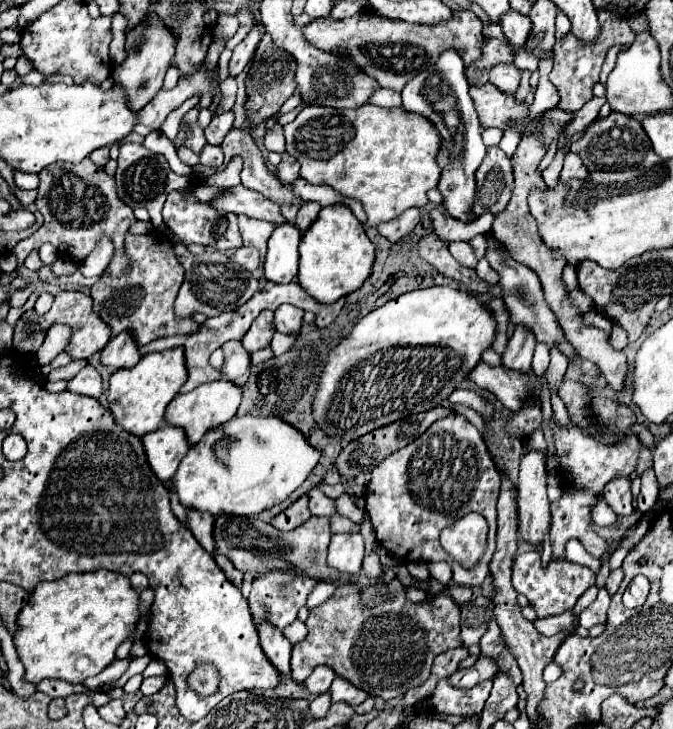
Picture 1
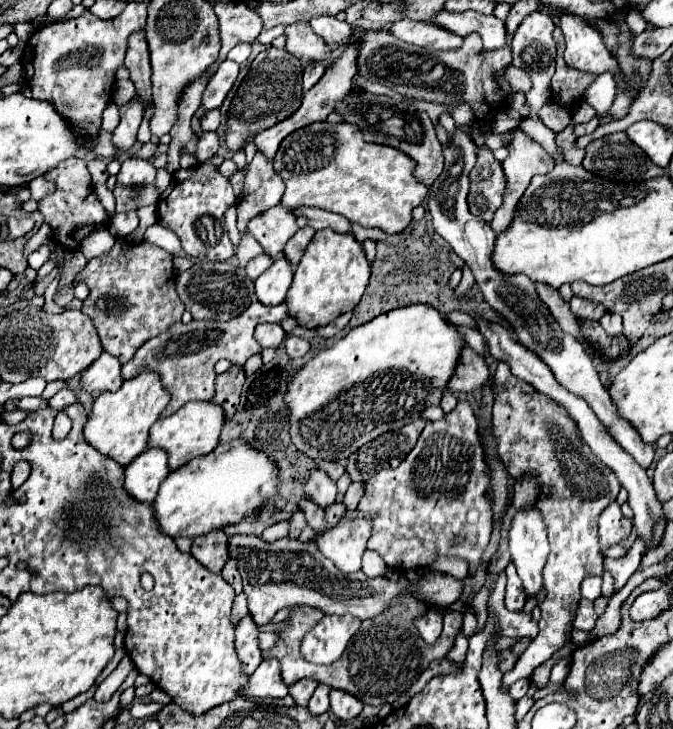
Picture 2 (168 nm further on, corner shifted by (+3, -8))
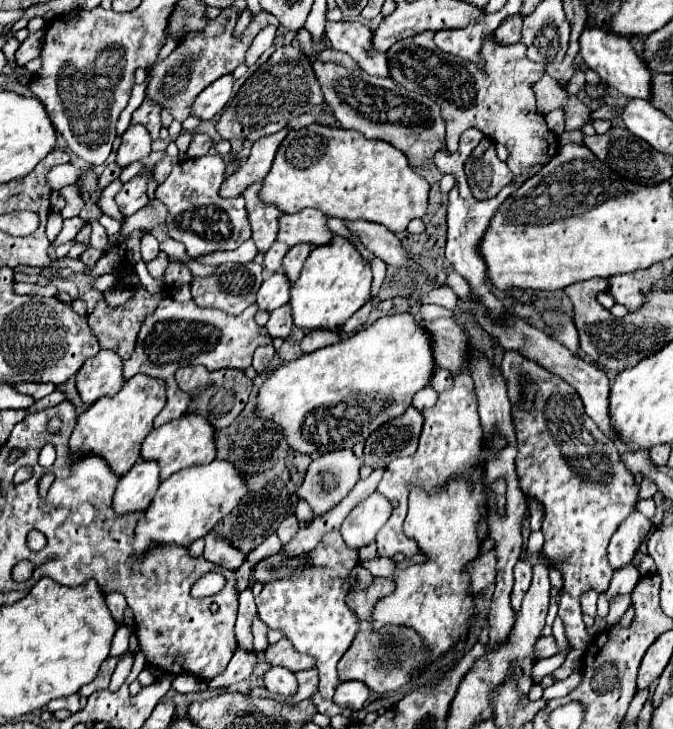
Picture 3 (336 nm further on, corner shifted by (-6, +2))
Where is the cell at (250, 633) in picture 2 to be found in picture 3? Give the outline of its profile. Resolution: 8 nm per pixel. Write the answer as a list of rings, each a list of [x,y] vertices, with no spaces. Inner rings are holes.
[[[237,650],[233,654],[229,666],[219,676],[215,676],[215,680],[209,682],[209,690],[223,690],[223,688],[229,688],[235,682],[241,682],[241,680],[249,678],[255,664],[257,664],[257,652]]]

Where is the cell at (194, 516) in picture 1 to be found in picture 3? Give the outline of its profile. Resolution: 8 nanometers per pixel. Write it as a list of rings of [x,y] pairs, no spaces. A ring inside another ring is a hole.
[[[209,532],[205,536],[205,554],[203,554],[203,558],[213,562],[213,564],[219,564],[219,566],[223,566],[227,570],[237,570],[245,562],[243,552],[235,550],[233,546],[229,546],[215,532]]]

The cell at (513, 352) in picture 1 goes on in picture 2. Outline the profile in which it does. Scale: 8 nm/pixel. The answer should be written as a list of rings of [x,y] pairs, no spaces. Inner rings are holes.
[[[506,362],[498,364],[494,384],[496,402],[492,432],[494,442],[498,442],[498,454],[510,476],[516,478],[522,474],[532,474],[538,478],[542,494],[536,506],[544,514],[550,540],[550,556],[542,572],[548,596],[540,606],[540,630],[514,668],[502,676],[502,690],[508,692],[516,680],[530,678],[530,672],[546,662],[564,644],[568,632],[572,630],[570,624],[581,599],[582,578],[586,574],[604,572],[604,558],[598,550],[598,516],[612,500],[616,500],[620,482],[606,464],[598,462],[598,458],[590,454],[590,448],[582,442],[568,412],[554,400],[538,394],[528,382],[516,378]]]

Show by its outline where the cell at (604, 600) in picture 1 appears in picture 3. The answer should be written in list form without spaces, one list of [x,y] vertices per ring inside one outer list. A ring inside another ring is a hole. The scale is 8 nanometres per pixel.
[[[587,590],[583,596],[581,596],[581,608],[585,614],[589,616],[597,616],[597,598],[599,594],[595,590]]]

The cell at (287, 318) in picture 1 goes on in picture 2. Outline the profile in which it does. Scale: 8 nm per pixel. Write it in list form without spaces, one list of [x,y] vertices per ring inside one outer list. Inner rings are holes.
[[[286,336],[284,348],[286,348],[290,358],[300,358],[300,356],[304,356],[308,352],[310,344],[304,338],[298,338],[298,336]]]

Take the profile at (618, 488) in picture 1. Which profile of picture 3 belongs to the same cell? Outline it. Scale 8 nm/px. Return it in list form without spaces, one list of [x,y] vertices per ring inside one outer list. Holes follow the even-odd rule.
[[[635,510],[617,528],[617,532],[613,534],[613,538],[609,542],[609,566],[613,570],[619,570],[619,568],[635,562],[639,544],[647,538],[649,532],[651,532],[651,520]]]

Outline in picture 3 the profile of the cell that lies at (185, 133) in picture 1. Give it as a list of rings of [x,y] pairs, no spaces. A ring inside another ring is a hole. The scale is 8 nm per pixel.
[[[225,8],[215,20],[211,20],[211,24],[207,24],[207,28],[203,28],[203,32],[191,32],[191,36],[185,36],[179,42],[179,46],[149,72],[145,98],[149,98],[153,104],[159,104],[163,108],[163,96],[165,96],[165,108],[171,112],[175,120],[189,118],[195,96],[217,78],[231,74],[245,60],[245,52],[249,44],[265,26],[279,24],[275,16],[261,10],[257,16],[253,16],[251,24],[243,30],[243,34],[235,38],[233,32],[239,14],[241,12],[237,8]]]

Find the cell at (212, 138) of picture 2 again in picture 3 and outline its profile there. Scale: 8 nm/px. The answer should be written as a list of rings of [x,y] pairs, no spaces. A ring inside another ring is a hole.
[[[195,134],[191,144],[189,144],[189,150],[187,150],[187,156],[189,158],[199,158],[199,156],[205,156],[209,152],[209,148],[213,146],[211,138],[207,134]]]

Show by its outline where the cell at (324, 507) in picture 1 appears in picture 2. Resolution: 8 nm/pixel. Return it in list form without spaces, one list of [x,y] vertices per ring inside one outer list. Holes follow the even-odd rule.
[[[296,510],[294,516],[290,518],[290,538],[298,538],[298,534],[306,528],[306,516],[302,514],[302,510]]]

